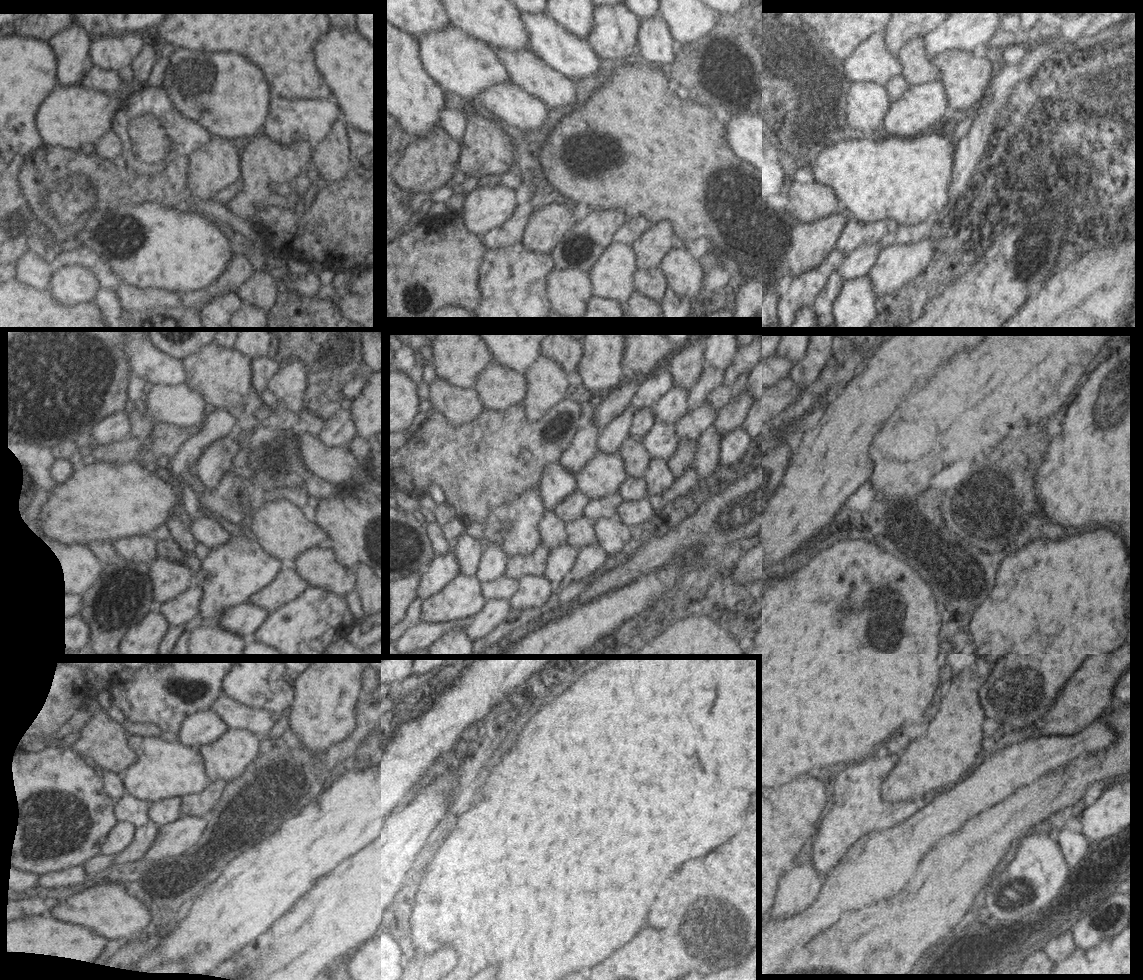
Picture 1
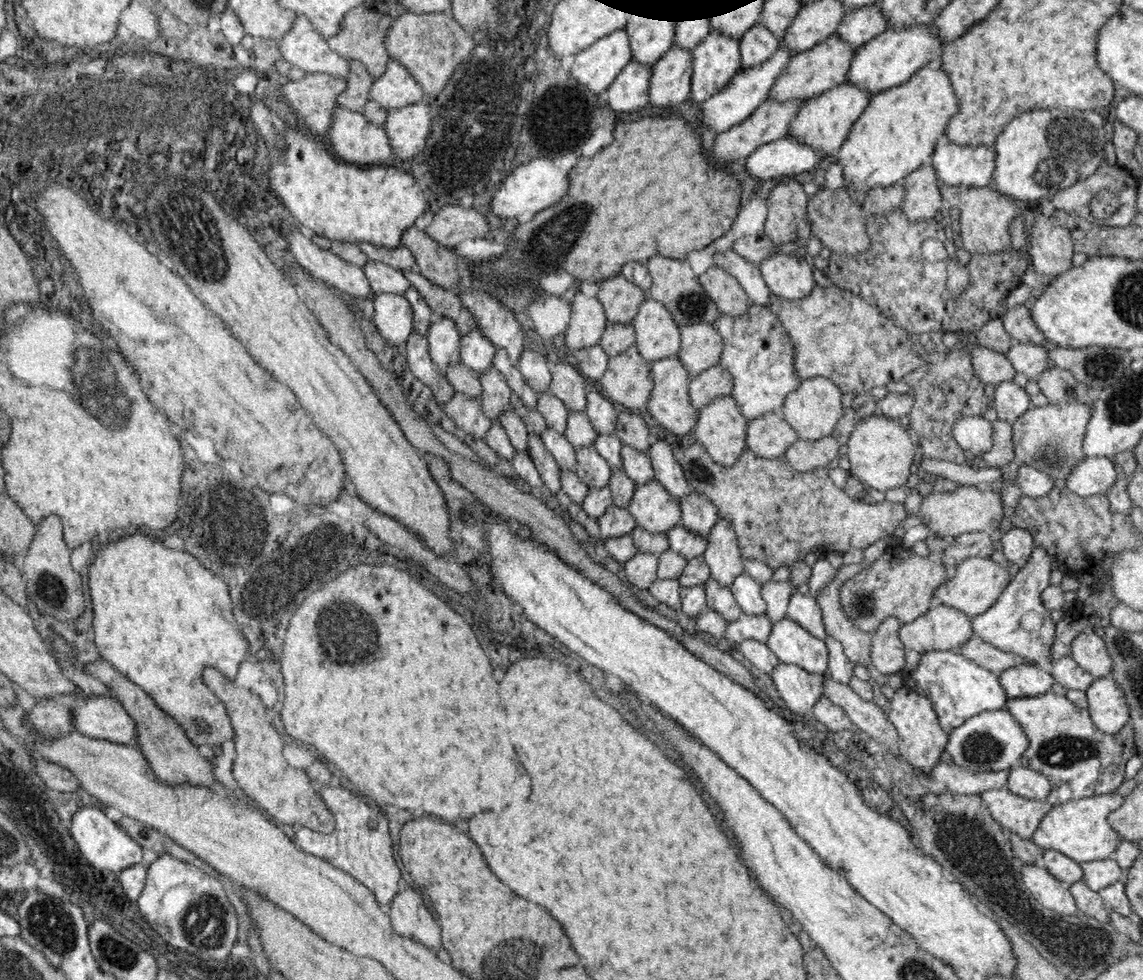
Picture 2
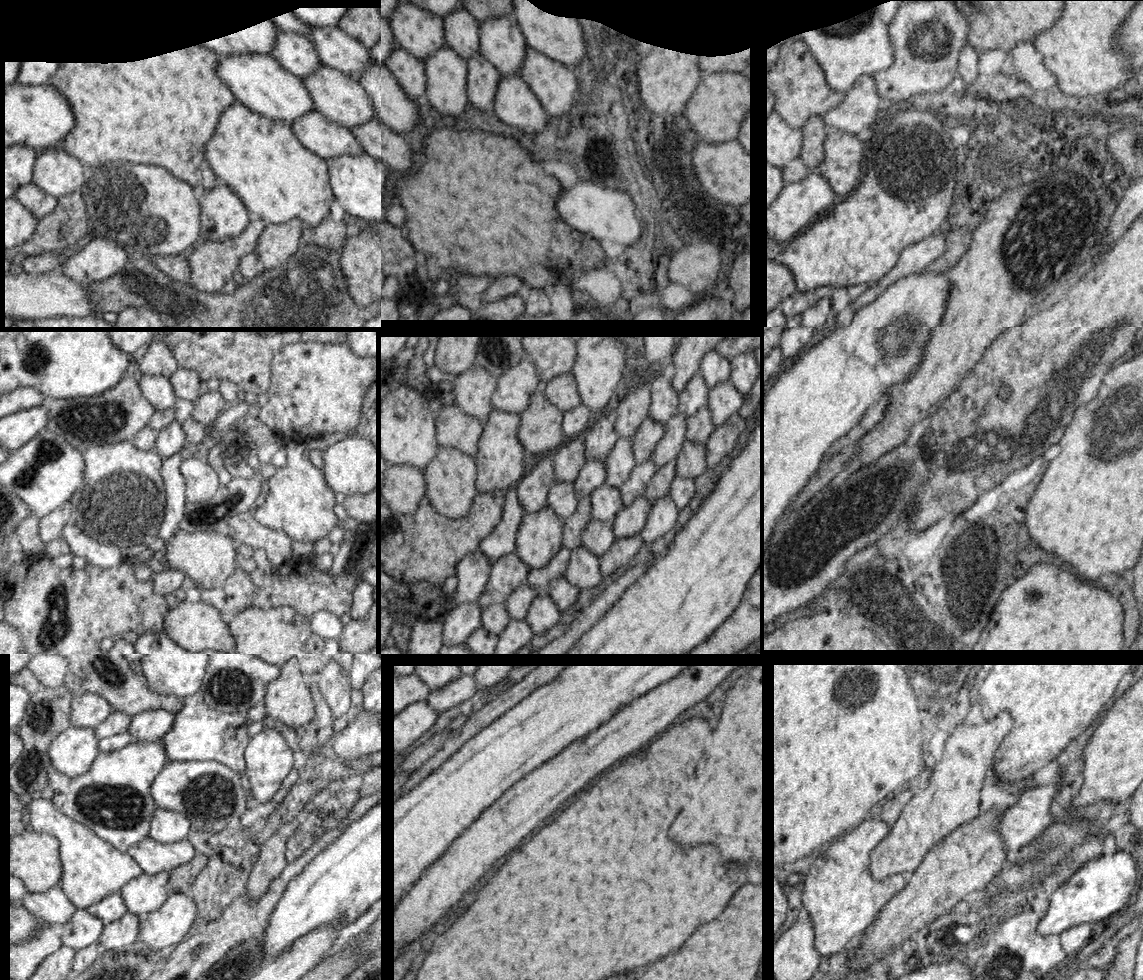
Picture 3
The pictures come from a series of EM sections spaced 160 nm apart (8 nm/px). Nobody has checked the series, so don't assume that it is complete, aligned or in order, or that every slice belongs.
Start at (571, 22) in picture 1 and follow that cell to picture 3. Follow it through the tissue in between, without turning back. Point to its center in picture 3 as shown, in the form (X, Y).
(446, 72)

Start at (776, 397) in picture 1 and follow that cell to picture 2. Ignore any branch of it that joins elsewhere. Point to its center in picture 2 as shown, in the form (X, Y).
(466, 413)

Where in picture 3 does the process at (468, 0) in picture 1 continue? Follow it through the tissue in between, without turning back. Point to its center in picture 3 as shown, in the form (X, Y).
(340, 100)

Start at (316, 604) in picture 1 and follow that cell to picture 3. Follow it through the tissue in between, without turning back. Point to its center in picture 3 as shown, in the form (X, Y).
(197, 734)

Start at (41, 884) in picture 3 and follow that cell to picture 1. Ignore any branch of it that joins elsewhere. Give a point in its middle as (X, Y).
(105, 741)

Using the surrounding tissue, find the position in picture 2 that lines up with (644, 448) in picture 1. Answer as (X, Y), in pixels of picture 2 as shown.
(614, 494)

